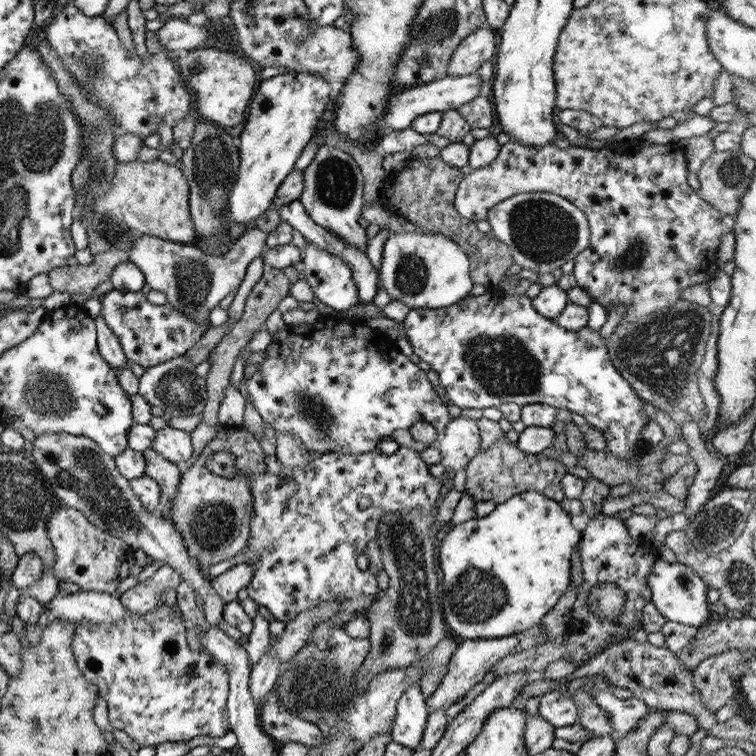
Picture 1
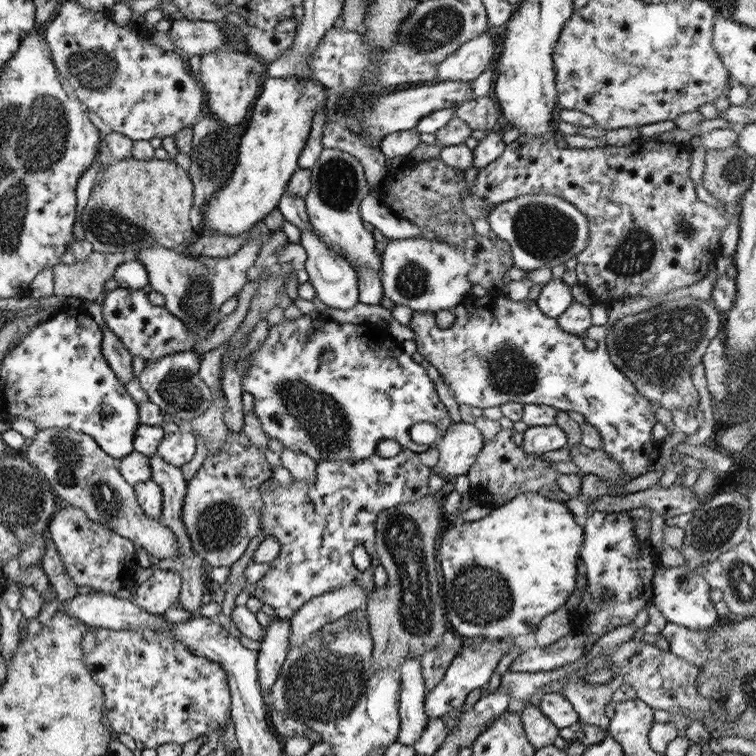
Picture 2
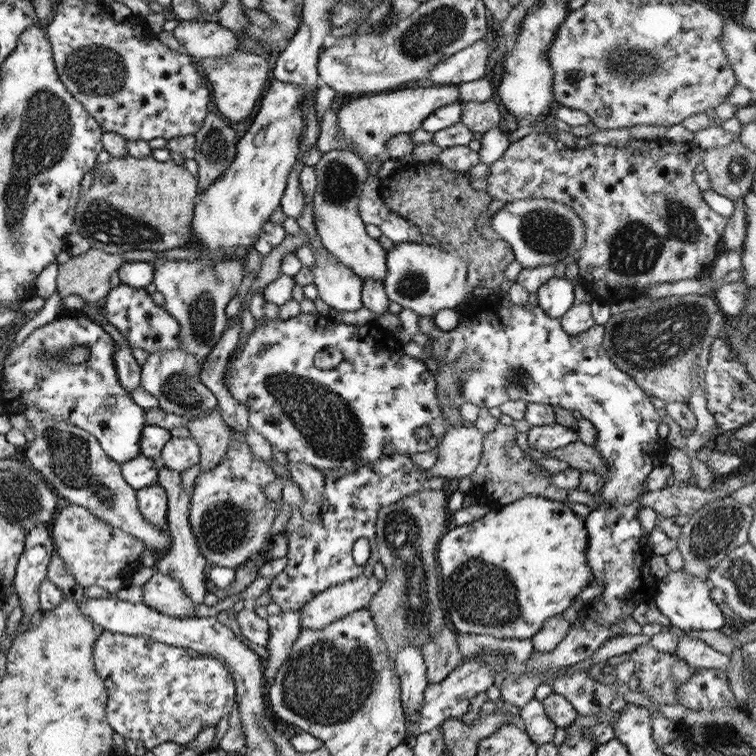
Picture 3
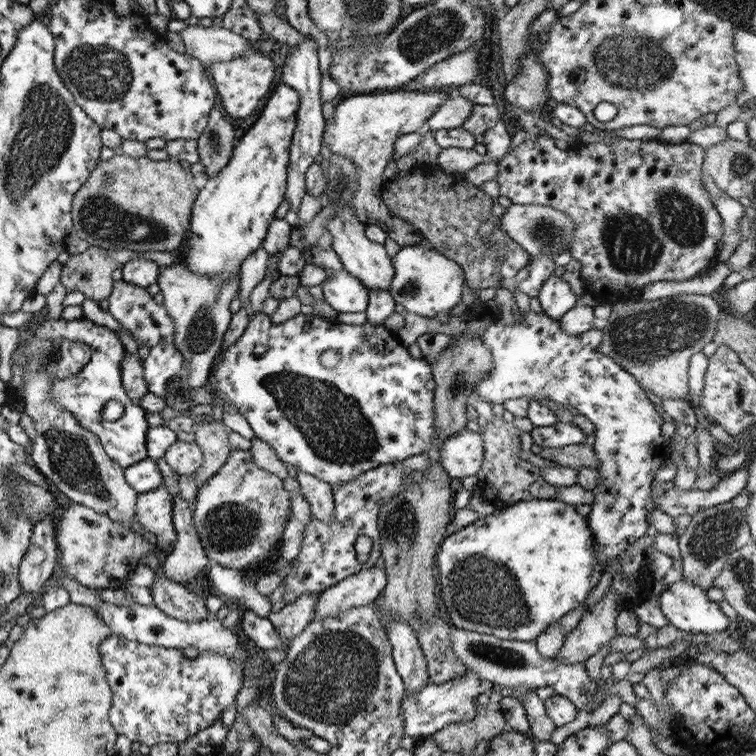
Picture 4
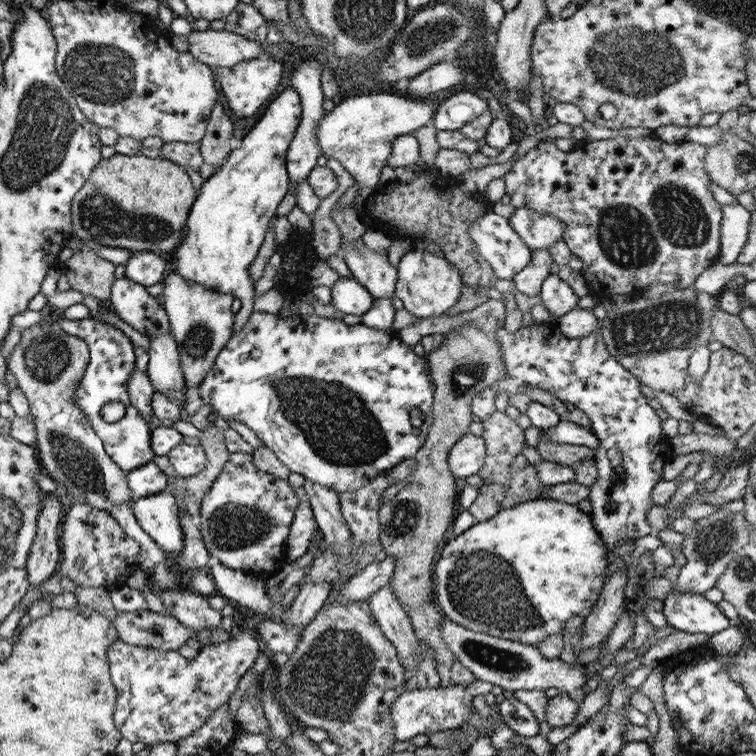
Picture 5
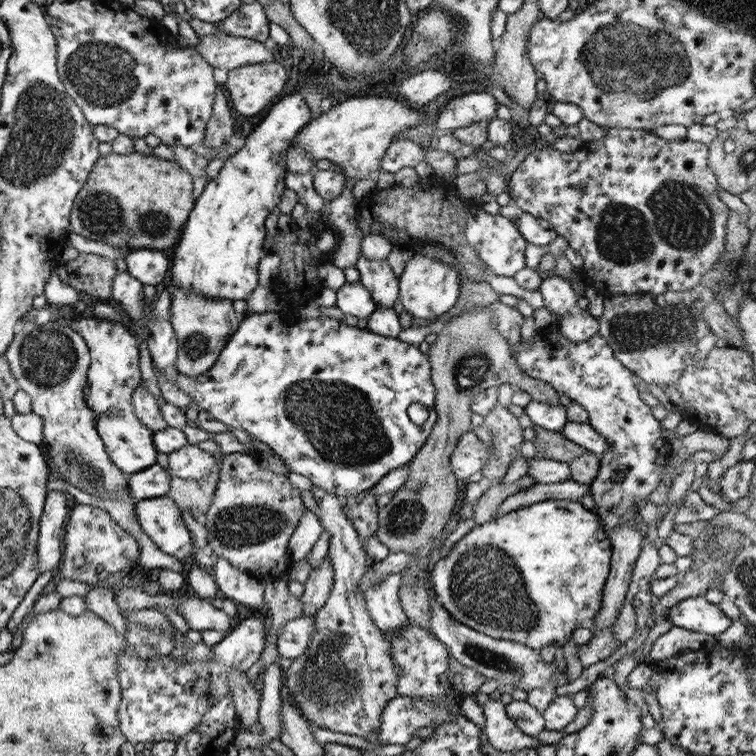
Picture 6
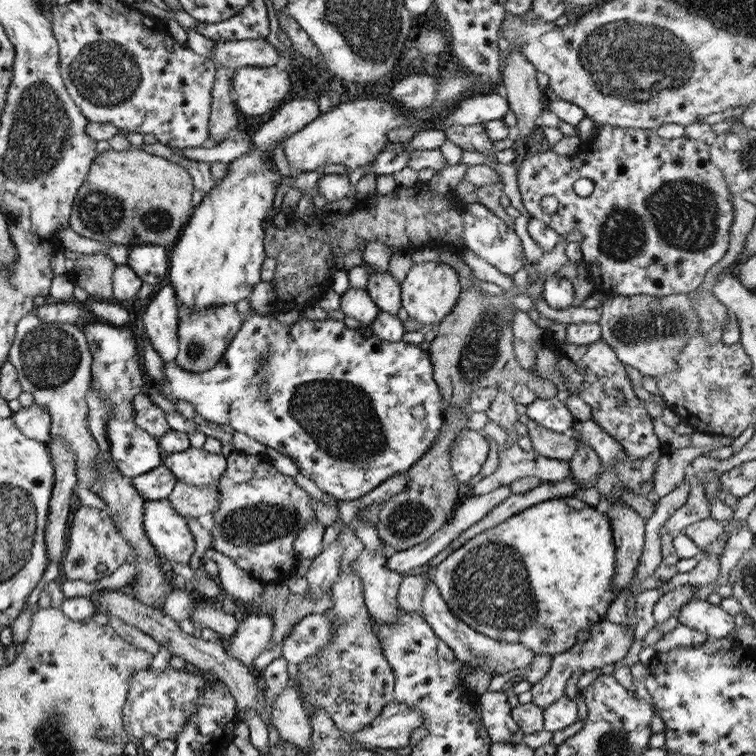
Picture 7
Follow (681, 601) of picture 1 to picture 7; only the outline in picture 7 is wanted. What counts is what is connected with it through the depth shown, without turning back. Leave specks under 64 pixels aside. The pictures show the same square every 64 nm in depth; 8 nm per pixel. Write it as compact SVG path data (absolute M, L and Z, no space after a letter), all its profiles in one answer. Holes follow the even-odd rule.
M689 599L675 612L675 620L705 633L714 639L723 638L733 628L733 616L721 610L719 605L713 605L701 599Z

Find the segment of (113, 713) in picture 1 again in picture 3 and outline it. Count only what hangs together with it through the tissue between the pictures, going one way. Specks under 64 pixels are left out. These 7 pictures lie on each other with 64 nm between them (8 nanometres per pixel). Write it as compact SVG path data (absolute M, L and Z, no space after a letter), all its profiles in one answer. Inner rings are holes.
M103 631L94 640L92 649L94 669L107 689L105 717L116 735L130 738L147 750L164 742L180 745L189 743L203 729L215 726L236 702L235 687L230 671L212 656L199 654L191 658L183 647L151 641L144 636Z

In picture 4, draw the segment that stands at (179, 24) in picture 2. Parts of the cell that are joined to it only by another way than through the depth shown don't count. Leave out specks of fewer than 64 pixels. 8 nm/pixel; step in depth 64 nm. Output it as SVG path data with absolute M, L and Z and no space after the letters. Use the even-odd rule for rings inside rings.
M193 20L188 21L188 25L178 35L181 38L181 42L183 42L183 46L187 49L187 53L205 66L212 62L231 60L238 57L243 50L249 49L249 41L247 39L233 34L233 32L229 32L225 28L219 28L219 26L201 26Z

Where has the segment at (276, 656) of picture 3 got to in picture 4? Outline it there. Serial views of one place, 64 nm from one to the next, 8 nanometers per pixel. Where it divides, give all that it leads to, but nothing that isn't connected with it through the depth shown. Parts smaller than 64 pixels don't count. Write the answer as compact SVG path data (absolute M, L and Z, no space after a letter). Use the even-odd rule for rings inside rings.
M308 592L293 601L286 608L272 612L266 619L275 627L278 636L284 640L295 638L312 620L314 604L320 592Z

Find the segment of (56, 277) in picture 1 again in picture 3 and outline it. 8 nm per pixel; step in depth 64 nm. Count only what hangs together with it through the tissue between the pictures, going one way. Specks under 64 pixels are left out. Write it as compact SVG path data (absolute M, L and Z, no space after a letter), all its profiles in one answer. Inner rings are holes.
M90 248L77 257L71 256L68 261L57 265L56 292L61 300L70 294L80 296L85 303L97 305L109 292L109 278L124 260L119 255L109 254L102 250Z

